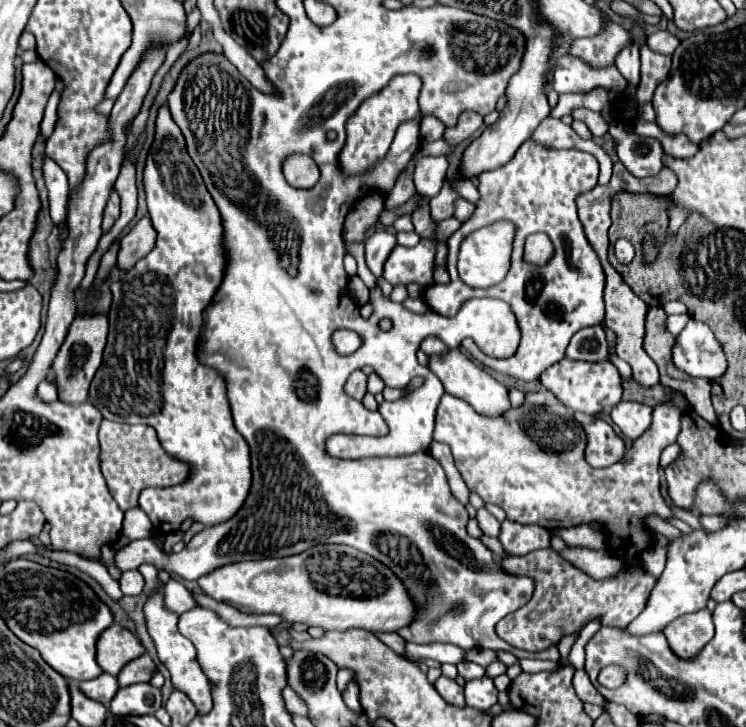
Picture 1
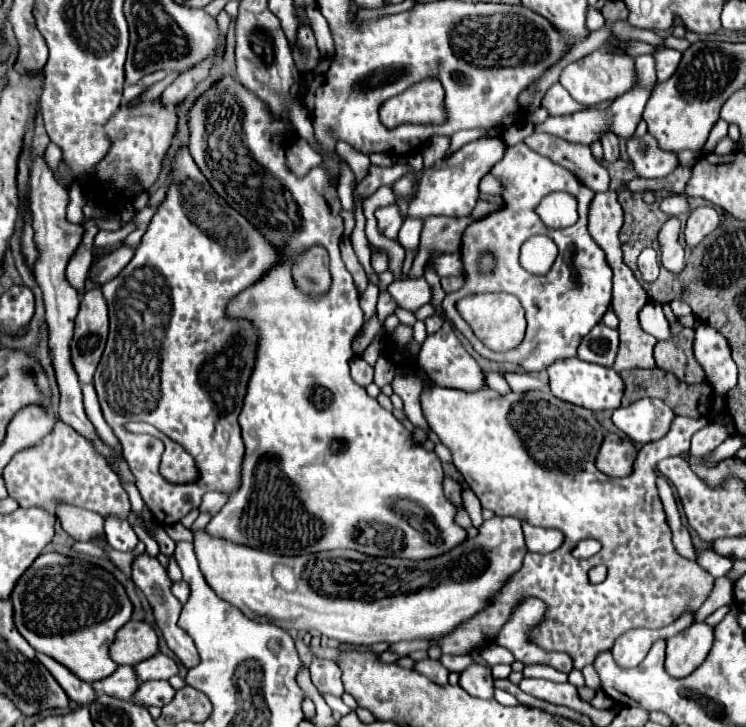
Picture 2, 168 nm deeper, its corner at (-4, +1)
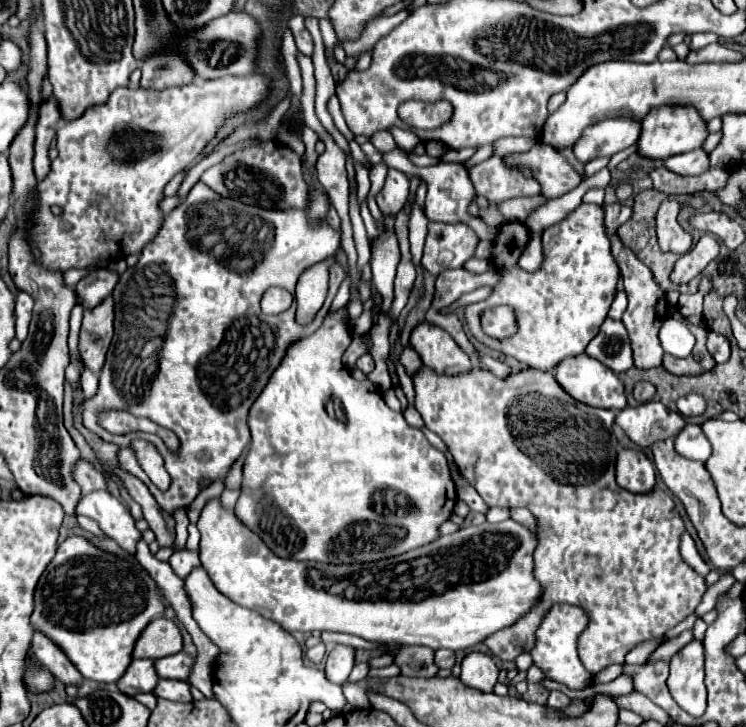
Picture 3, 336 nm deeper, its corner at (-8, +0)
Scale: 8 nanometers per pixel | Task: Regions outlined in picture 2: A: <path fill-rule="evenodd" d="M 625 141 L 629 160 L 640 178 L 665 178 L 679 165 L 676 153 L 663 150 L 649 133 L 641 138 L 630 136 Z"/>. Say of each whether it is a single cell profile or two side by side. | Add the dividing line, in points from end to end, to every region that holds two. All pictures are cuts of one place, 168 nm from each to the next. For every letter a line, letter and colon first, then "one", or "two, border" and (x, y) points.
A: one

